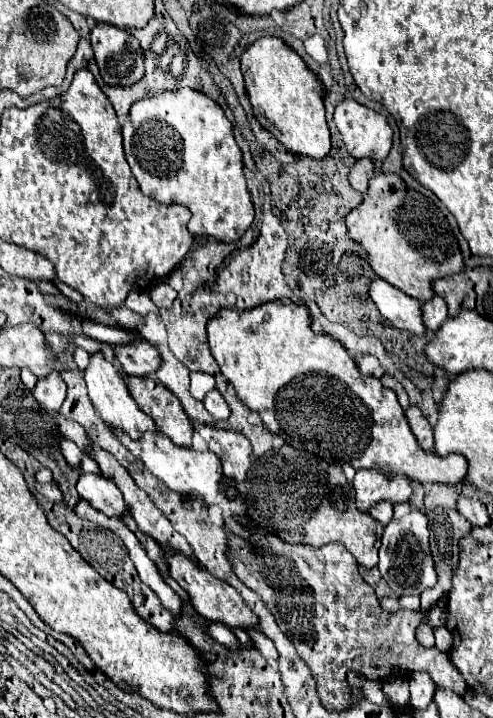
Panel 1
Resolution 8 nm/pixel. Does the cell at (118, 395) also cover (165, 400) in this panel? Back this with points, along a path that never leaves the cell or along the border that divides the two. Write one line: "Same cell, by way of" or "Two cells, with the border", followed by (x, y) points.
Two cells, with the border (122, 372), (130, 396), (133, 397), (135, 403), (147, 415), (153, 418), (153, 421), (158, 425), (158, 432)

